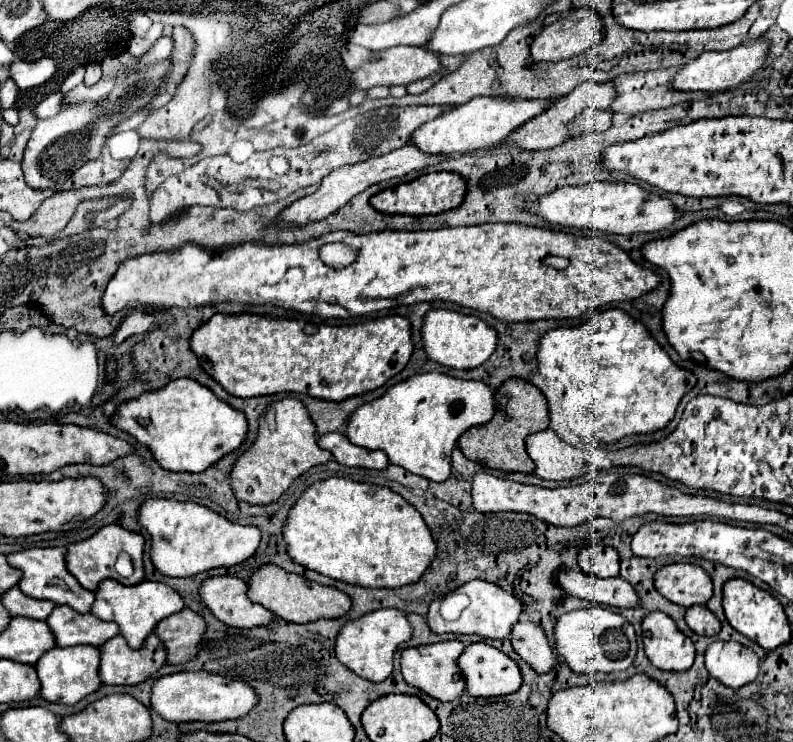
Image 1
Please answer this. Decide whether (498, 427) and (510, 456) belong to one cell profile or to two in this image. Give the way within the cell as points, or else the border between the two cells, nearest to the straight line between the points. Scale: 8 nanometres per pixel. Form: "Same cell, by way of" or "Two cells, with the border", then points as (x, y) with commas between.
Same cell, by way of (506, 453)

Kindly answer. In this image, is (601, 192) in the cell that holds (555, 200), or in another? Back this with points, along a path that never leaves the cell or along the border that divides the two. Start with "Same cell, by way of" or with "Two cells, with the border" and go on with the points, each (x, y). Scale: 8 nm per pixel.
Same cell, by way of (578, 194)

